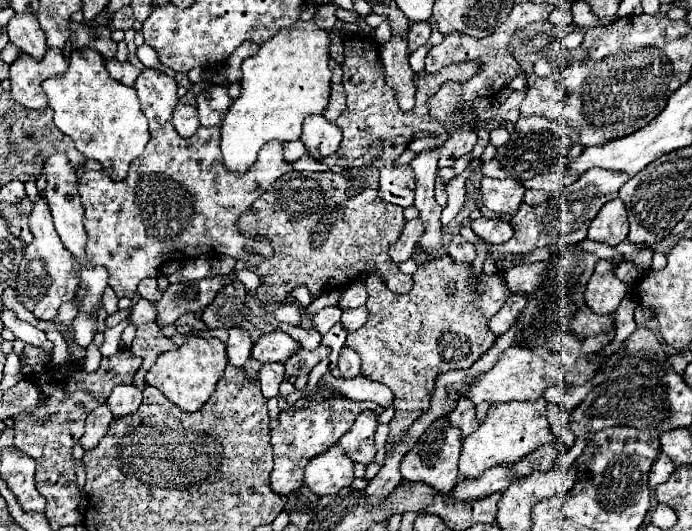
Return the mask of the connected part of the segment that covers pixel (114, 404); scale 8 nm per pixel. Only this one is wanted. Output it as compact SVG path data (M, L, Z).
M133 382L131 384L119 384L109 394L107 404L109 404L113 416L127 416L139 408L141 398L143 398L141 390Z

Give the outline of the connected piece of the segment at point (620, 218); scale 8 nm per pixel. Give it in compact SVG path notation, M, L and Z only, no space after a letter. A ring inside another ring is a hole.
M615 198L599 210L599 214L595 216L595 220L589 226L587 238L615 246L627 238L627 232L629 232L627 212L623 208L623 202Z

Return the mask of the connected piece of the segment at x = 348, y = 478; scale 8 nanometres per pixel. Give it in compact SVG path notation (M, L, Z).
M339 446L315 456L305 468L305 484L317 496L337 494L341 488L351 486L353 478L353 462L347 460Z

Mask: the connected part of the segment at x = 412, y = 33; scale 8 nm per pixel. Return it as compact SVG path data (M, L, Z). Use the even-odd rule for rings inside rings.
M413 22L409 26L409 36L407 36L407 42L409 42L409 52L413 52L415 48L423 46L427 42L431 34L431 26L429 22Z

